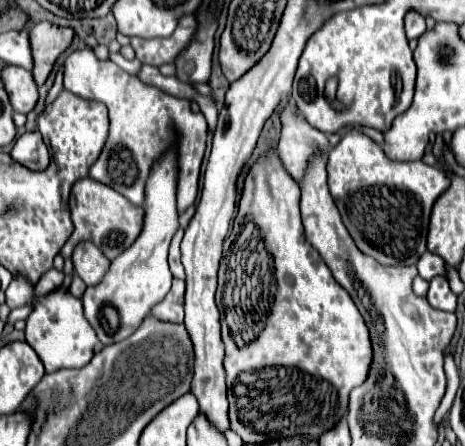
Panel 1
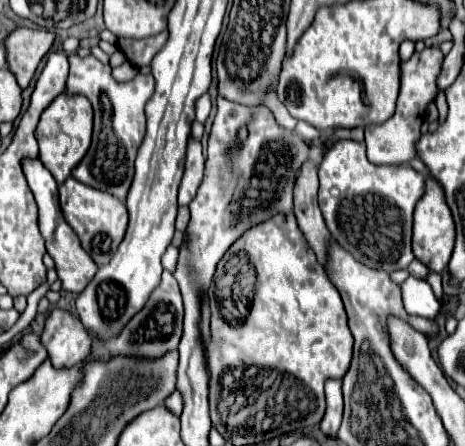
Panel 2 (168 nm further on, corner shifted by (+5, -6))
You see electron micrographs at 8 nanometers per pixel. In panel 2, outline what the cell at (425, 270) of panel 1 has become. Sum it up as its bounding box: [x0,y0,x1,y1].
[408,259,430,279]

